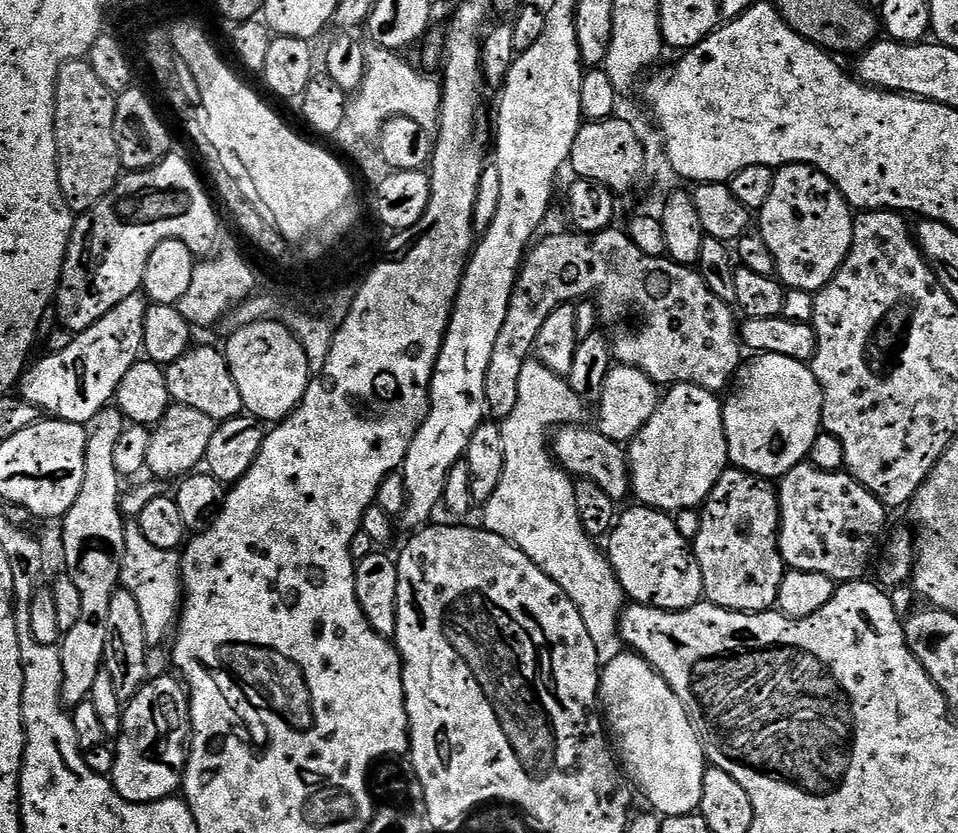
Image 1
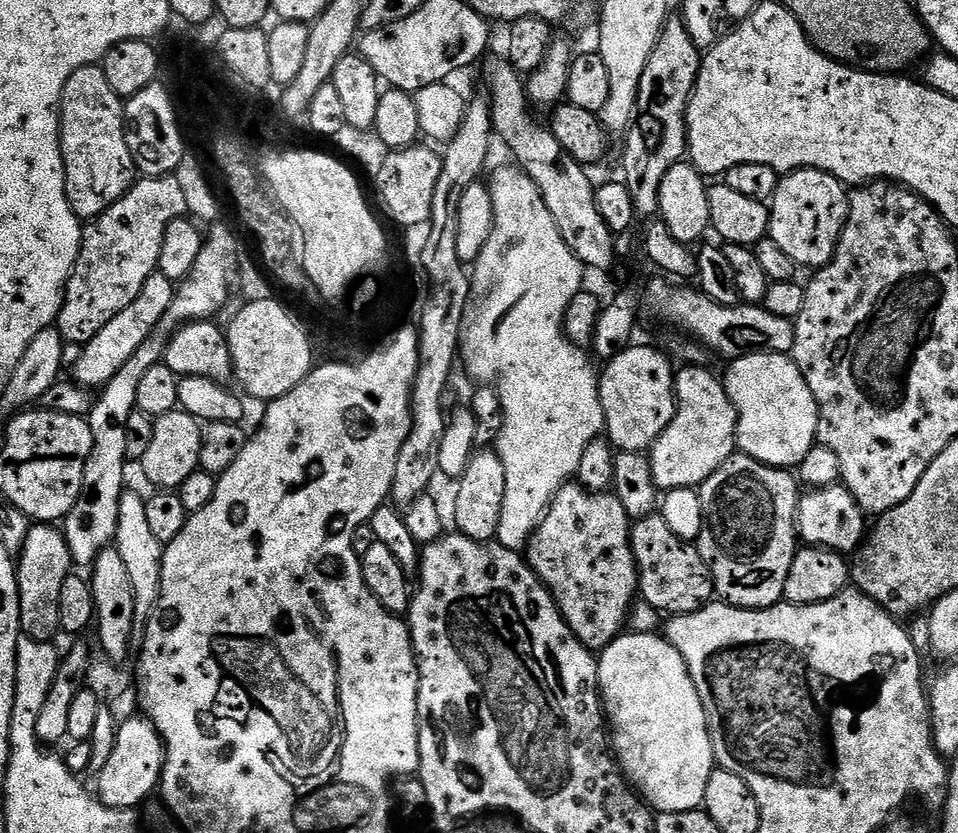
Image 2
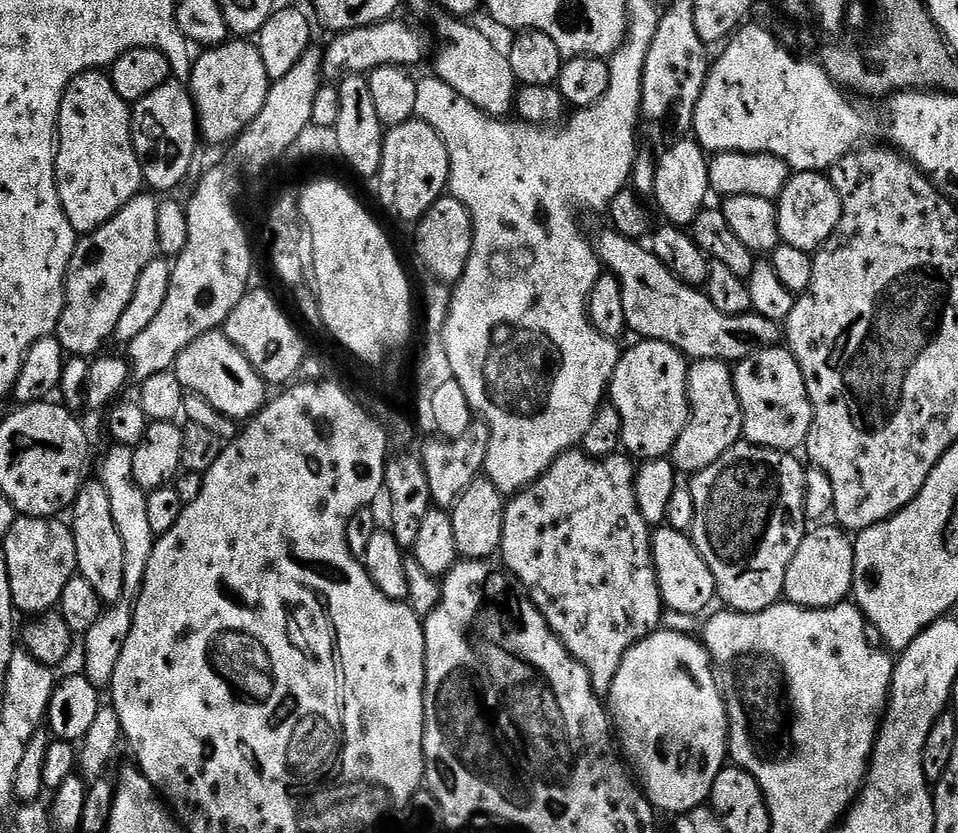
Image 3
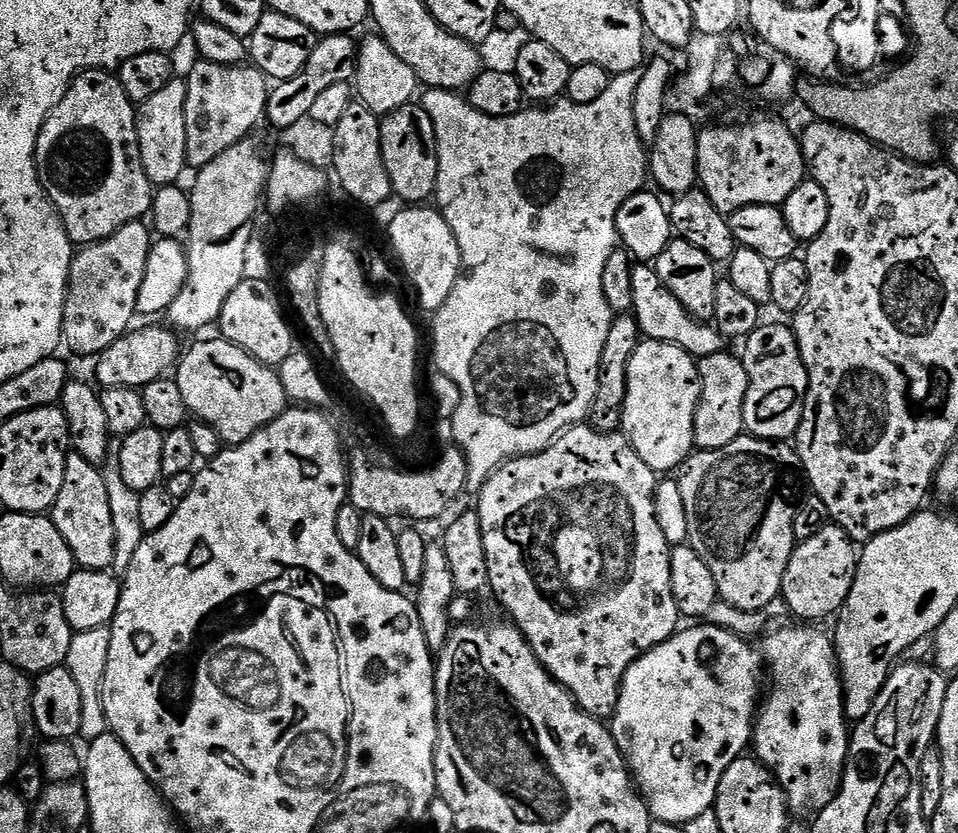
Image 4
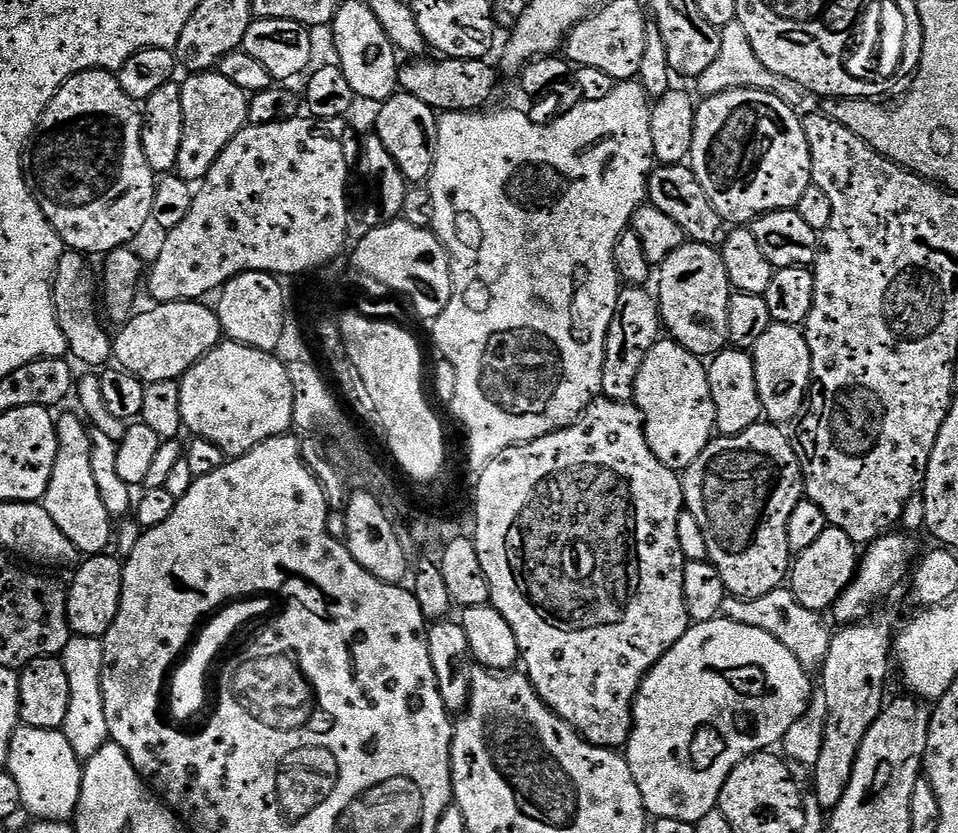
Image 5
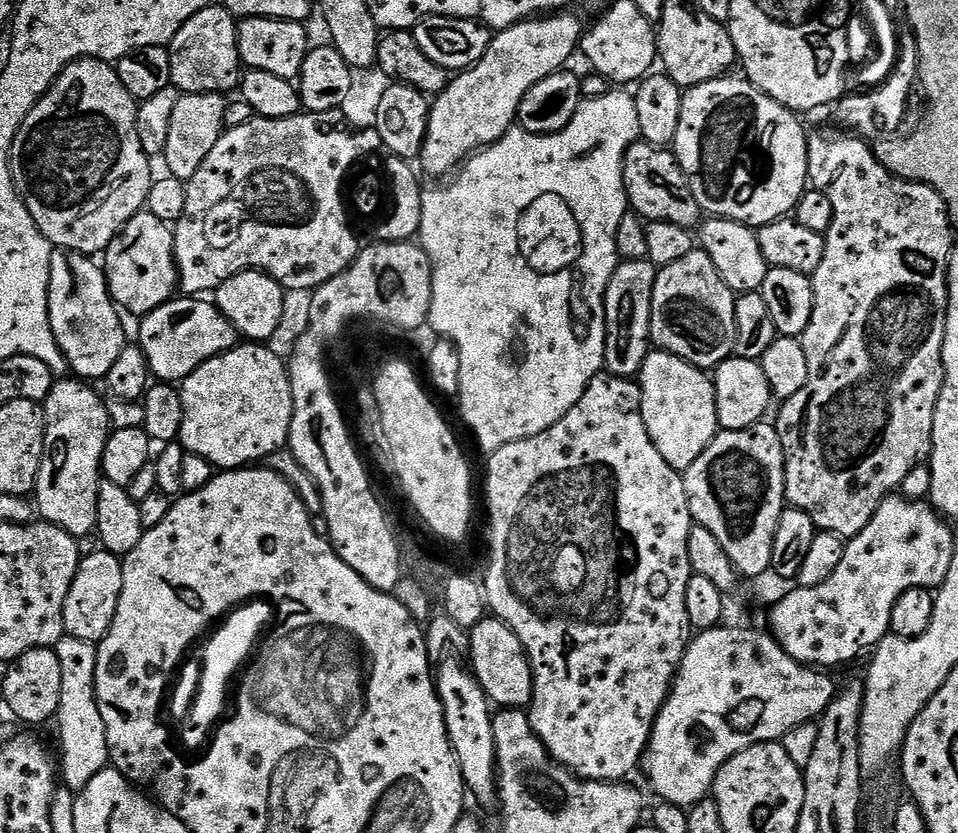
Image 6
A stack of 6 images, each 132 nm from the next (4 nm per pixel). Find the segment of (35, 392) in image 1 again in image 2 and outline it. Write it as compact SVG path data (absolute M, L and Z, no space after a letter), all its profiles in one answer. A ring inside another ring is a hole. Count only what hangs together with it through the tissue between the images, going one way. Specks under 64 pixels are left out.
M158 270L153 272L152 277L144 281L138 298L134 298L134 302L130 302L130 306L126 306L122 314L114 314L114 318L110 318L110 322L106 322L106 326L96 332L96 337L81 347L80 357L74 365L75 383L89 390L99 390L108 384L110 378L114 378L114 374L118 374L118 370L122 370L122 366L130 362L138 346L159 329L160 319L166 314L173 295L174 281Z

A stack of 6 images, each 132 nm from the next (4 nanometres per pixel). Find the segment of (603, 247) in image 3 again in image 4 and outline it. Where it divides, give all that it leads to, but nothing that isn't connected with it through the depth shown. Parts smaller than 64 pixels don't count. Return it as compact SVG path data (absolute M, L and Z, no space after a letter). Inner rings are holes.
M634 267L634 306L632 312L641 333L649 340L670 342L697 358L725 351L724 335L711 323L694 319L686 310L686 306L682 306L682 302L678 302L678 298L674 298L674 294L670 294L670 290L662 282L655 267Z

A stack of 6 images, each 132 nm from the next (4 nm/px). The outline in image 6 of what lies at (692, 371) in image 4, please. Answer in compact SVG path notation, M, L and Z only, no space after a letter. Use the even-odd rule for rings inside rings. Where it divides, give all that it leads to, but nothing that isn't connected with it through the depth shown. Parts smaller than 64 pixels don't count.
M652 350L640 368L638 383L642 394L642 418L646 422L646 430L654 446L658 446L658 454L662 454L662 458L666 458L666 462L670 462L670 466L674 469L689 468L707 450L708 443L720 428L713 377L705 369L695 368L693 364L674 354Z

